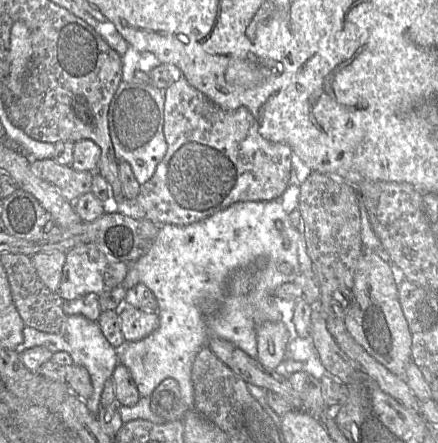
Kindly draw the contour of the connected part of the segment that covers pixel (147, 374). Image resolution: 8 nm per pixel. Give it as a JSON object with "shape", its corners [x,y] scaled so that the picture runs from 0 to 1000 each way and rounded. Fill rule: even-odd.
{"shape":[[[642,442],[612,454],[539,456],[452,501],[427,508],[372,506],[363,512],[345,562],[295,600],[295,612],[276,639],[290,655],[315,639],[333,643],[358,675],[356,707],[363,716],[363,738],[352,749],[315,770],[288,770],[279,786],[269,786],[272,817],[292,831],[320,892],[311,914],[272,916],[283,957],[308,946],[338,948],[352,957],[379,953],[345,926],[340,894],[381,853],[395,853],[406,862],[418,907],[434,923],[443,923],[438,822],[454,790],[473,779],[479,756],[521,767],[568,804],[587,808],[587,734],[578,722],[578,709],[584,704],[584,691],[591,691],[591,679],[612,679],[614,691],[639,704],[642,722],[664,736],[678,677],[642,675],[630,670],[626,659],[639,643],[671,637],[687,623],[680,580],[687,537],[694,537],[692,526],[667,506],[660,485],[648,476]],[[589,578],[607,580],[610,598],[594,614],[584,646],[559,668],[527,666],[518,652],[527,616]],[[644,591],[658,591],[667,600],[664,619],[651,621],[639,612],[637,600]]]}

